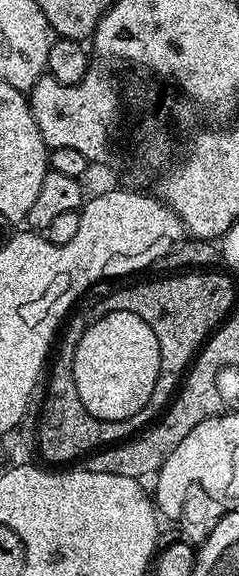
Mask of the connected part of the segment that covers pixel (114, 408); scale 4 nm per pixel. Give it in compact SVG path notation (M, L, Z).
M117 311L93 320L74 346L76 393L92 417L109 423L140 413L158 387L159 373L160 345L156 333L136 313Z

